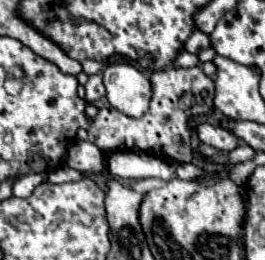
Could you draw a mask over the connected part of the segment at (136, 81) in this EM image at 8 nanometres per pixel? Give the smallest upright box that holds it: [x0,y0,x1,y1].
[102,62,152,118]

